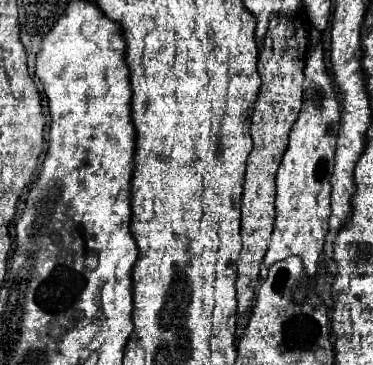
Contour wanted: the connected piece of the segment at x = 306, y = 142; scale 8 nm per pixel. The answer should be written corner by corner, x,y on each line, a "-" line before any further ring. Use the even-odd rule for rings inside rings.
322,43
312,49
308,61
305,61
304,75
304,105
290,131
290,143
276,173
276,219
264,267
270,267
288,255
298,255
304,261
306,275
314,277
324,249
324,239
330,231
330,177
334,171
336,139
340,129
340,103
324,65

